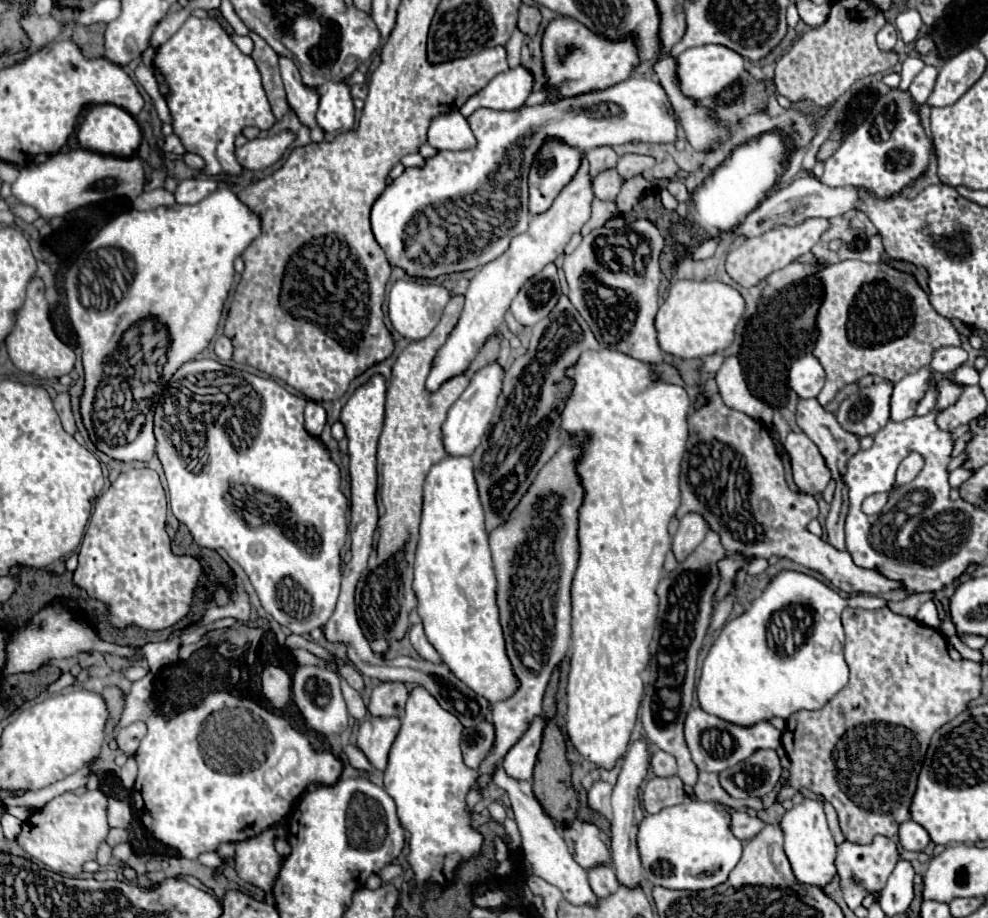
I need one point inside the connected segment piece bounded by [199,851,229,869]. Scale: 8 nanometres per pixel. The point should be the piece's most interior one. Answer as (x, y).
(211, 859)

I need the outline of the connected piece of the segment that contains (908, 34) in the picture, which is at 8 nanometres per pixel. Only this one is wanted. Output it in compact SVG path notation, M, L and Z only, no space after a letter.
M907 9L907 11L897 15L895 27L901 33L903 41L913 45L913 41L919 37L919 31L921 31L921 15L917 11L913 11L913 9Z

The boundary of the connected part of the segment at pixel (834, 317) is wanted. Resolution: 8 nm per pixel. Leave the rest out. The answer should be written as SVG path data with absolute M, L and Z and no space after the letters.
M841 261L827 265L813 273L823 287L821 307L817 311L817 341L813 355L819 359L827 373L823 391L817 395L817 401L825 407L835 395L849 383L859 381L865 375L879 375L893 383L901 381L905 375L919 371L929 365L931 353L945 345L959 345L959 333L949 319L941 317L929 303L927 293L917 285L911 275L905 275L885 263L863 263L863 261Z

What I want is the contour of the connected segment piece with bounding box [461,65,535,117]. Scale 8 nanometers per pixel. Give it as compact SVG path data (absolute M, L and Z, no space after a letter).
M519 65L515 69L509 69L501 75L497 75L485 89L475 93L463 107L461 113L469 117L479 107L489 109L519 109L527 97L531 95L531 89L535 85L533 73Z

